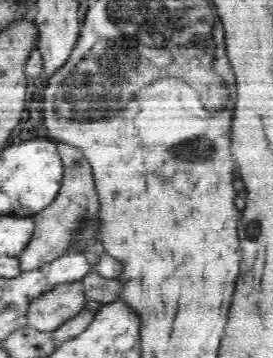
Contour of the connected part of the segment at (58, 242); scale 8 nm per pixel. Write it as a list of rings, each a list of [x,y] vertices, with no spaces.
[[[59,142],[56,148],[64,167],[62,188],[54,202],[34,217],[33,236],[29,244],[26,244],[25,250],[18,256],[21,273],[42,267],[67,252],[83,254],[89,240],[100,242],[103,240],[99,223],[102,202],[99,201],[98,193],[95,191],[94,175],[86,154],[76,146],[66,143]]]

